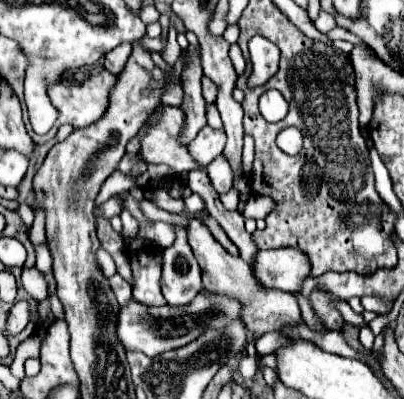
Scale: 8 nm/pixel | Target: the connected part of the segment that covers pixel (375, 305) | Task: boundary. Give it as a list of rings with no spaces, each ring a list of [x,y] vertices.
[[[370,296],[370,298],[362,298],[362,306],[364,306],[364,310],[370,310],[370,312],[384,312],[386,308],[388,308],[388,304],[386,302],[382,302],[382,300],[378,300],[378,298],[374,298],[374,296]]]

